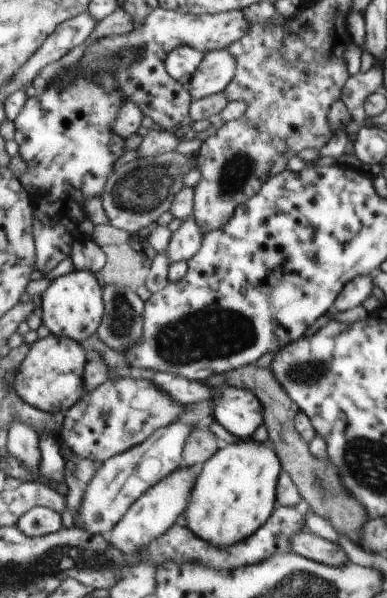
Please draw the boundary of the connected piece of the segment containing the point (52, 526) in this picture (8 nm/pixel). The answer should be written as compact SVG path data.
M37 506L27 512L19 521L18 525L28 536L46 536L57 533L63 528L61 514L54 509Z

